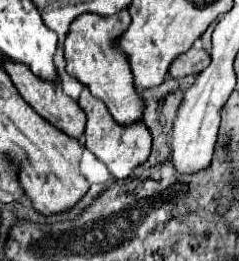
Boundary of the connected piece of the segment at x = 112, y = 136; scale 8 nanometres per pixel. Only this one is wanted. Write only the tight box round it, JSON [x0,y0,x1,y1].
[78,88,152,180]

